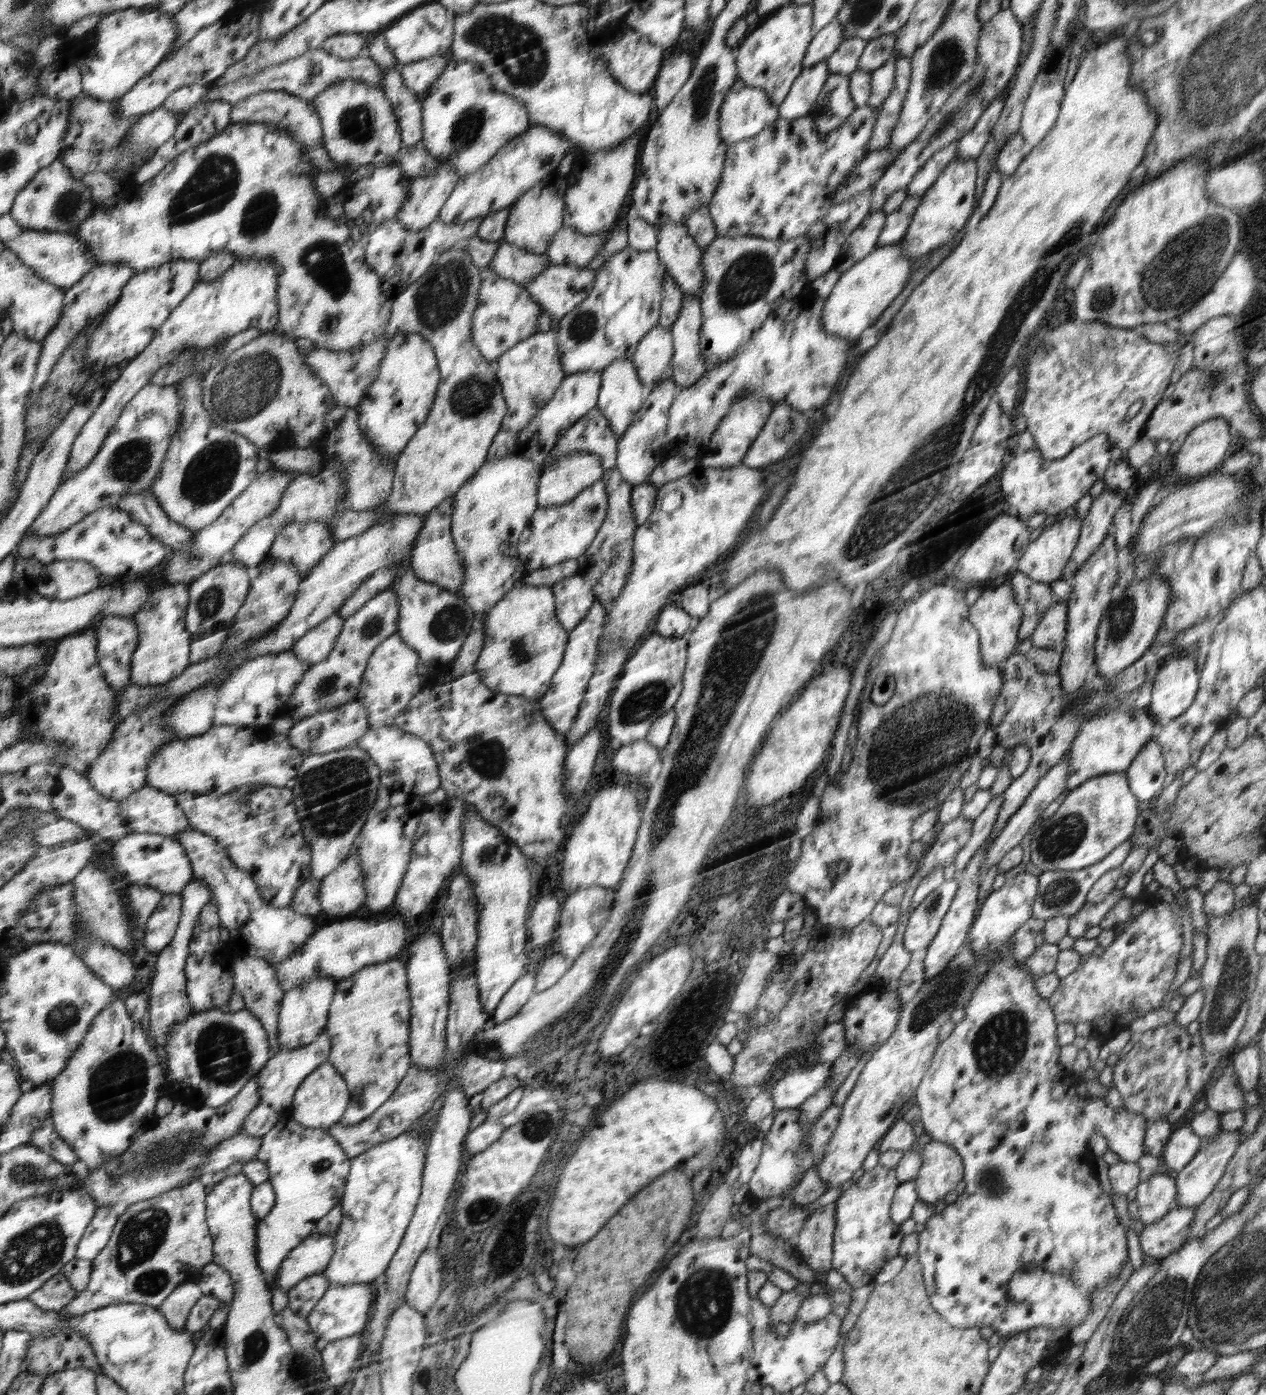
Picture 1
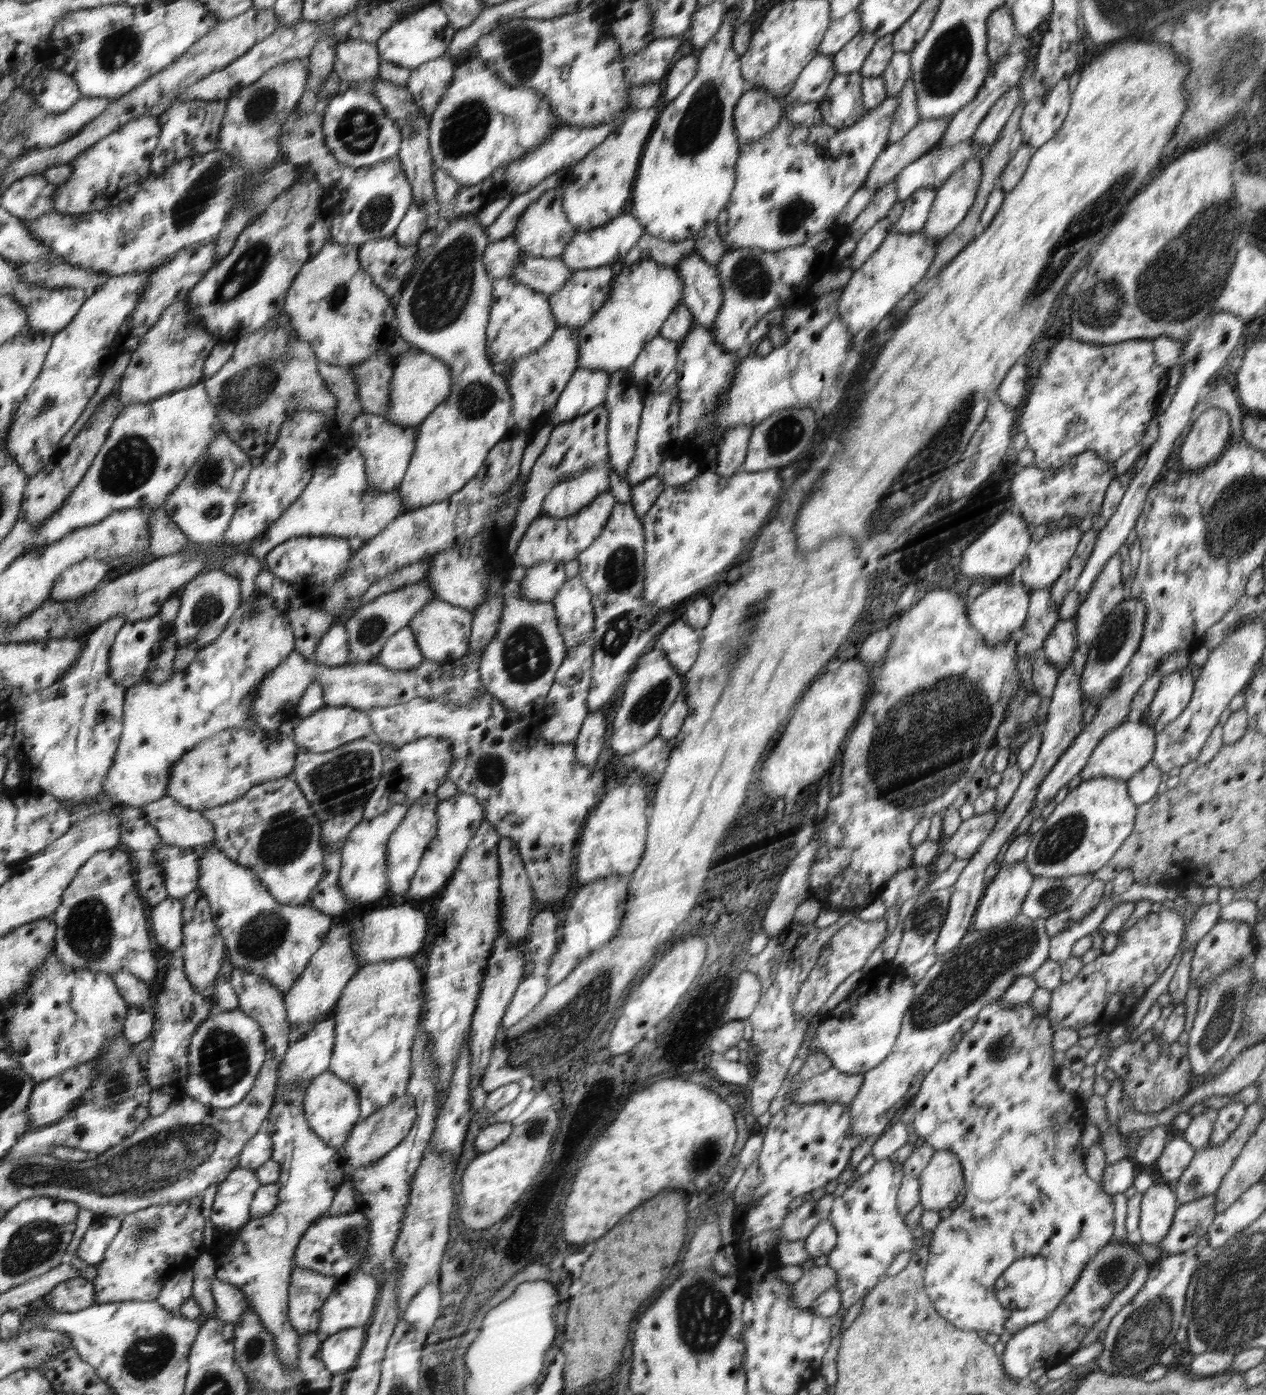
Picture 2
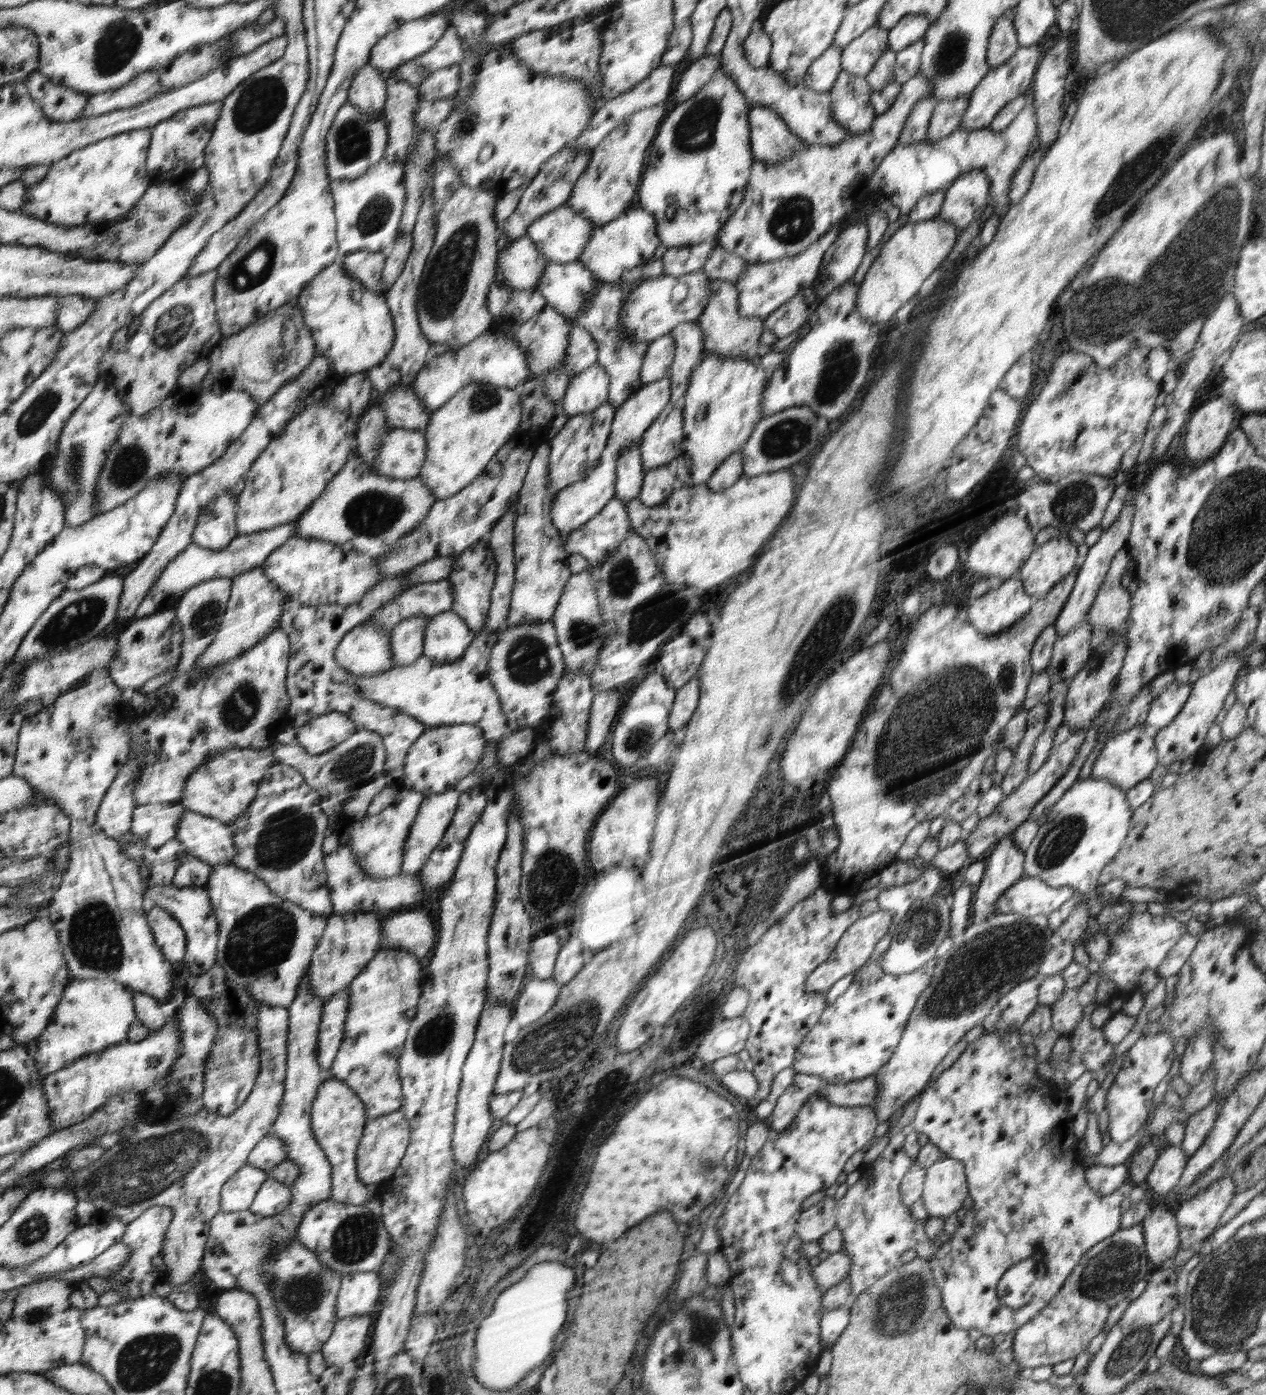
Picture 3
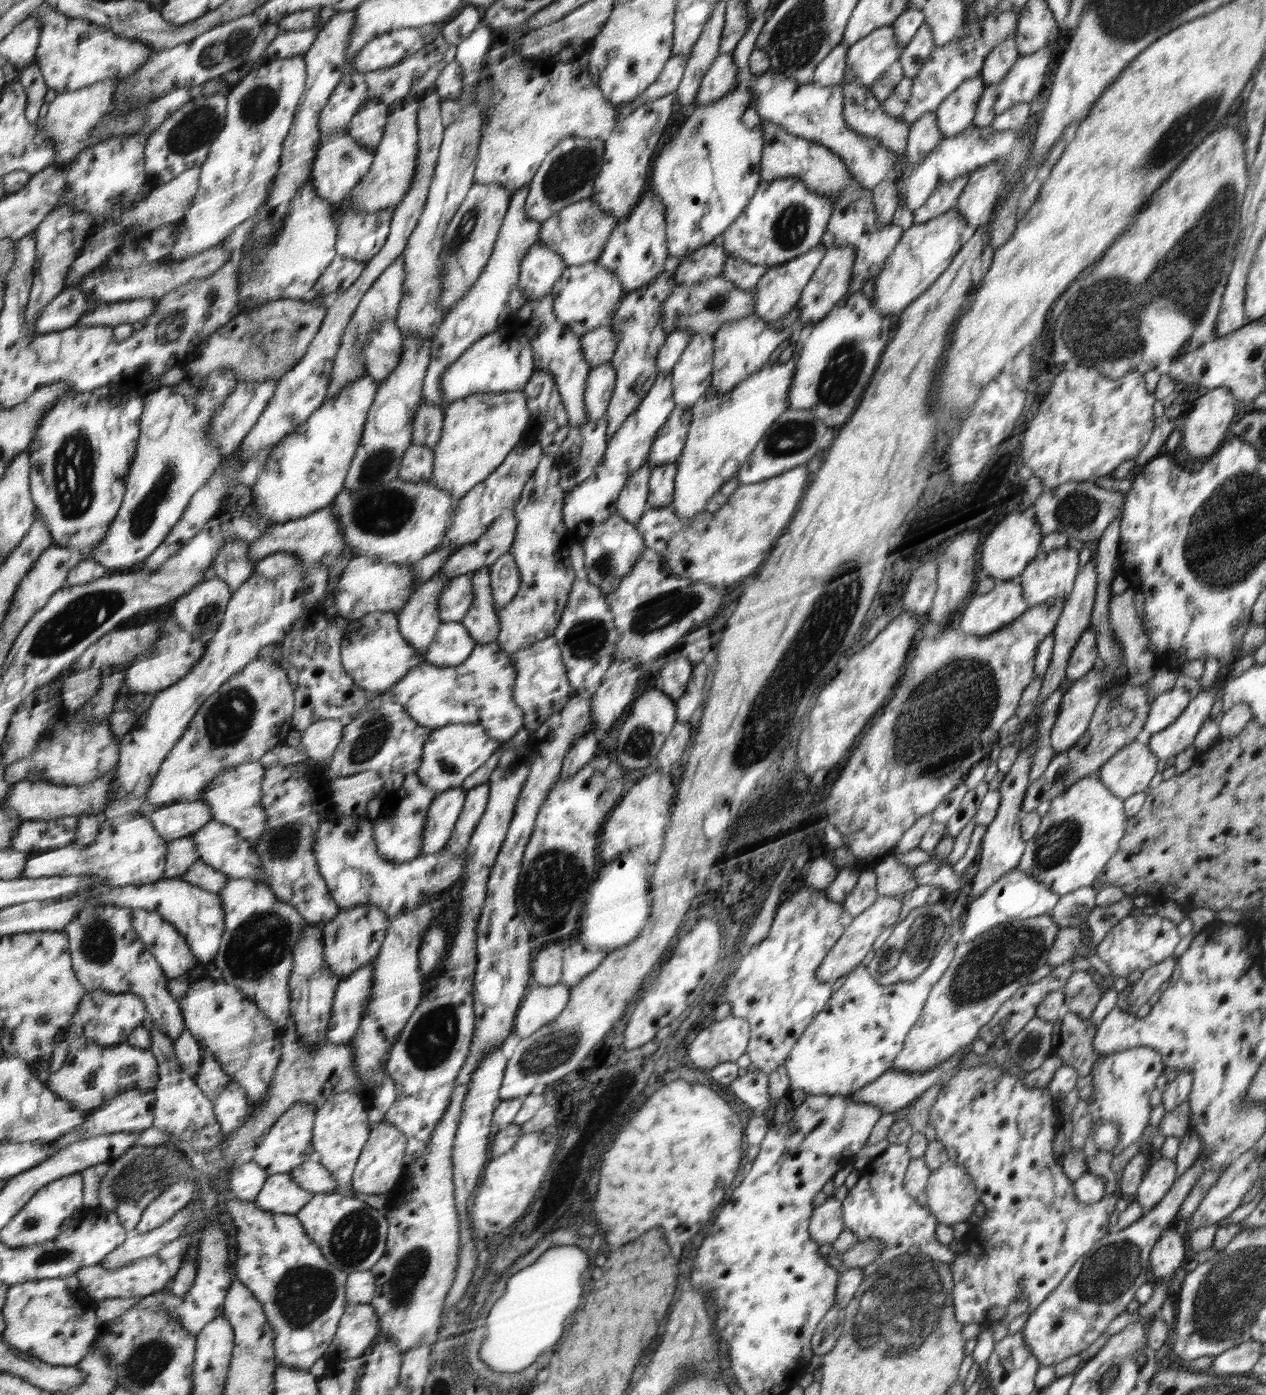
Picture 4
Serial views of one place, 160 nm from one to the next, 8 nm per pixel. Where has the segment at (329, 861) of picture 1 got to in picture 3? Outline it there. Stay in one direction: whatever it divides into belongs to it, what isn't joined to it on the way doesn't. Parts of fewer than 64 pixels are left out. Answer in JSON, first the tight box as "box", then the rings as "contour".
{"box":[274,730,384,824],"contour":[[[357,730],[334,748],[318,755],[308,754],[303,746],[296,743],[274,745],[276,745],[277,762],[293,766],[305,775],[305,781],[321,795],[322,810],[326,811],[330,822],[334,824],[339,824],[340,818],[347,817],[343,812],[344,802],[352,798],[354,792],[372,781],[372,776],[380,774],[384,768],[383,738],[373,730]]]}

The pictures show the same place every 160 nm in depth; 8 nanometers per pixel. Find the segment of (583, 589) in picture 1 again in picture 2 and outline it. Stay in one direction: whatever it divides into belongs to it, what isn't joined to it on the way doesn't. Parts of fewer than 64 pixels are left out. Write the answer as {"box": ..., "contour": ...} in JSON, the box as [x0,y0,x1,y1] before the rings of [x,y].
{"box":[552,576,595,650],"contour":[[[580,576],[567,580],[552,603],[556,607],[558,628],[568,650],[591,636],[595,612],[590,589],[583,584]]]}

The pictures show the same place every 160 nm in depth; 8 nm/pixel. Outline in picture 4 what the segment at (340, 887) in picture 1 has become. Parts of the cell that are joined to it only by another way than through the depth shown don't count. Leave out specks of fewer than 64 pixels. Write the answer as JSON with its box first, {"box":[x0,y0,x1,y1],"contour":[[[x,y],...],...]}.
{"box":[373,772,437,863],"contour":[[[415,772],[405,775],[399,790],[388,793],[387,807],[384,812],[378,814],[373,823],[373,838],[376,840],[376,849],[381,853],[382,858],[390,862],[403,863],[421,854],[428,809],[437,795],[431,788],[420,782]]]}

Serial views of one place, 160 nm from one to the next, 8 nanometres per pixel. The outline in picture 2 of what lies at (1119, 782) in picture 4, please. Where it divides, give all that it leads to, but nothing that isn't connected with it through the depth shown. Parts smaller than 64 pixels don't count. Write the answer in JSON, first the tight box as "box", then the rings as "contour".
{"box":[1080,720,1156,781],"contour":[[[1125,720],[1122,724],[1114,727],[1092,751],[1086,766],[1082,769],[1080,776],[1084,781],[1098,777],[1110,777],[1114,779],[1130,780],[1139,770],[1142,770],[1151,760],[1154,754],[1154,738],[1156,733],[1148,724],[1134,724]]]}

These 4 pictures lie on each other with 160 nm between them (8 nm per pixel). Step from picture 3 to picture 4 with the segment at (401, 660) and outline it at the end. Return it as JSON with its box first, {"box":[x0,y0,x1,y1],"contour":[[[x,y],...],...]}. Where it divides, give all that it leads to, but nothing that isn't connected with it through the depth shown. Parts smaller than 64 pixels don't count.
{"box":[397,573,451,655],"contour":[[[434,573],[430,580],[422,583],[413,592],[413,596],[405,604],[405,608],[397,615],[398,630],[404,635],[409,642],[409,646],[413,646],[419,655],[424,655],[429,652],[429,646],[432,644],[437,630],[440,628],[442,618],[440,615],[439,598],[441,592],[446,588],[451,580],[443,577],[440,573]]]}

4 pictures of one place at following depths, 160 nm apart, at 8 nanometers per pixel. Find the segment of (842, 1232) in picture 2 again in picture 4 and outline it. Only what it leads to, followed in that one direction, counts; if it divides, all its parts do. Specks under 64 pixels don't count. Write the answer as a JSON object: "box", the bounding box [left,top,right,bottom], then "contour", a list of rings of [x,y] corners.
{"box":[842,1144,956,1278],"contour":[[[890,1144],[862,1170],[860,1178],[842,1201],[845,1228],[850,1229],[860,1241],[874,1239],[881,1246],[881,1254],[877,1260],[864,1268],[865,1278],[880,1265],[906,1253],[913,1244],[919,1244],[918,1252],[932,1257],[935,1261],[950,1265],[956,1257],[956,1253],[948,1246],[936,1240],[938,1219],[904,1188],[903,1180],[911,1159],[906,1144]]]}

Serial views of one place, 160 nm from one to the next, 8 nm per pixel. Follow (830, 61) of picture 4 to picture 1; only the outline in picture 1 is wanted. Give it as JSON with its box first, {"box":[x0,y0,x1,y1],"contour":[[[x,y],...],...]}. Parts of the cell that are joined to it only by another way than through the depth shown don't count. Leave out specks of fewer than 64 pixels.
{"box":[777,61,830,121],"contour":[[[826,61],[804,68],[795,83],[792,83],[782,104],[777,106],[779,117],[791,121],[808,116],[828,76],[830,75],[826,68]]]}

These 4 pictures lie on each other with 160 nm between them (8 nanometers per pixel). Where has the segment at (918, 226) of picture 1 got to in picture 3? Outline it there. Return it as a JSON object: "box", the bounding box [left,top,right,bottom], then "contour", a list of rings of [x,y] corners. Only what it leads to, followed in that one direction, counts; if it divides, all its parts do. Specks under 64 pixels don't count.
{"box":[937,169,990,232],"contour":[[[976,169],[960,175],[947,189],[937,218],[954,225],[958,232],[985,218],[990,187],[984,171]]]}

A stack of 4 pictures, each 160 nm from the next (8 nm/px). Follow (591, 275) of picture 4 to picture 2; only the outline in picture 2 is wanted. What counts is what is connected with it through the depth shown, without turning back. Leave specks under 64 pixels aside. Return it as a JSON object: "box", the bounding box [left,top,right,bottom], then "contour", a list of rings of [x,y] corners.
{"box":[511,254,574,296],"contour":[[[521,254],[519,259],[519,265],[511,274],[512,278],[547,296],[560,290],[574,271],[561,258]]]}

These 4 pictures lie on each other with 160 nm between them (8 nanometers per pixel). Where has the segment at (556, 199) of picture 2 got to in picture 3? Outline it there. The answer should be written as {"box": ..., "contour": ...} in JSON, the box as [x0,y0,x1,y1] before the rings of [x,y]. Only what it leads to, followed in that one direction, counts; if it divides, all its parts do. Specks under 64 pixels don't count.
{"box":[526,203,595,263],"contour":[[[567,203],[533,221],[528,227],[526,235],[532,239],[540,254],[543,254],[548,261],[571,263],[579,260],[586,248],[585,244],[588,244],[590,237],[593,236],[595,228],[594,223],[591,223],[584,216],[580,216],[578,212],[570,210]]]}

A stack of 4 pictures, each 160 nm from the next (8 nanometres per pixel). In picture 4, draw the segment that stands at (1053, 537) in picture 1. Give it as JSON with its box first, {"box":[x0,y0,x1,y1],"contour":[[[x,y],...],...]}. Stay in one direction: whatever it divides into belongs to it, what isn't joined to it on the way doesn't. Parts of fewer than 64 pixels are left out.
{"box":[1020,547,1079,608],"contour":[[[1070,547],[1040,552],[1022,571],[1020,578],[1027,608],[1041,605],[1050,598],[1068,598],[1079,567],[1079,553]]]}

